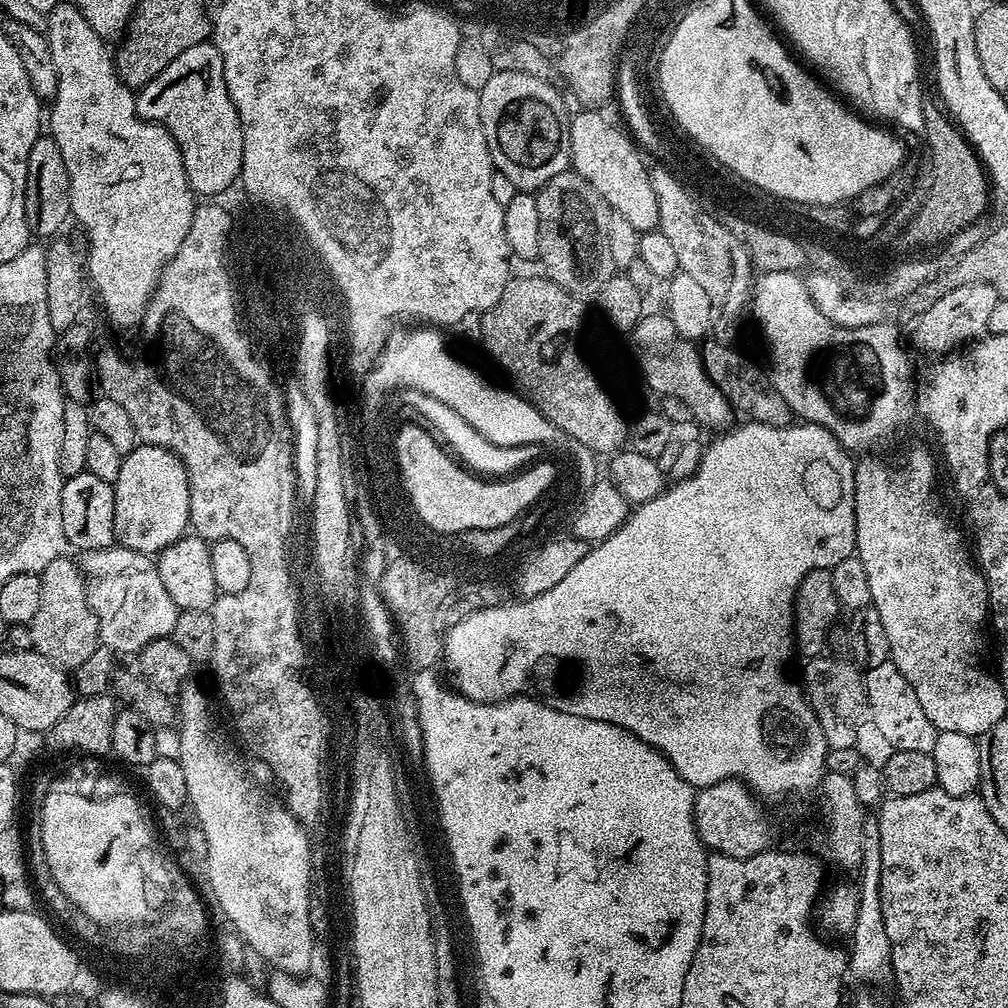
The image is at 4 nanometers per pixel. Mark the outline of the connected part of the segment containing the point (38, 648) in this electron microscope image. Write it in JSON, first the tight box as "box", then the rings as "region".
{"box":[27,558,100,670],"region":[[[58,558],[50,562],[40,577],[40,601],[27,625],[33,649],[54,664],[75,670],[94,654],[100,639],[100,621],[92,613],[86,595],[86,581],[75,559]]]}

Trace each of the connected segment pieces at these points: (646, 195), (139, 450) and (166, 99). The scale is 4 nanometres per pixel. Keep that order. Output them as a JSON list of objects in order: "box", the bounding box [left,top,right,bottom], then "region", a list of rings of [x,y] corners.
[{"box":[568,110,660,233],"region":[[[583,110],[571,117],[568,126],[568,151],[570,153],[571,167],[590,186],[612,212],[622,214],[630,226],[638,233],[653,231],[660,223],[660,211],[658,210],[658,198],[656,197],[656,187],[652,185],[650,168],[644,165],[645,153],[638,147],[637,141],[630,135],[629,129],[622,123],[619,115],[608,117],[603,111]]]},{"box":[115,445,191,554],"region":[[[137,445],[137,448],[124,456],[122,468],[115,482],[115,532],[117,541],[125,548],[134,549],[136,552],[145,554],[158,554],[168,548],[174,541],[180,539],[189,527],[191,516],[189,514],[189,486],[188,473],[184,468],[184,464],[177,459],[173,452],[165,450],[165,448],[154,447],[152,445]]]},{"box":[135,42,244,196],"region":[[[205,42],[190,46],[146,85],[135,93],[136,112],[143,120],[151,120],[163,126],[180,147],[180,157],[184,163],[184,173],[188,175],[188,186],[197,195],[212,196],[217,188],[235,176],[236,168],[244,169],[244,135],[238,118],[238,110],[228,93],[224,77],[224,63],[216,45]]]}]

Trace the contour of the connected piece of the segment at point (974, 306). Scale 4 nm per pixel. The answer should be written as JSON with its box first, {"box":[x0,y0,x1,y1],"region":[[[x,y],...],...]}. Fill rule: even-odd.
{"box":[912,282,997,353],"region":[[[982,282],[963,284],[957,289],[941,291],[938,300],[932,302],[924,313],[915,317],[916,329],[912,332],[912,340],[924,352],[955,353],[959,344],[967,345],[975,341],[987,329],[990,310],[994,310],[997,299],[993,288]]]}

